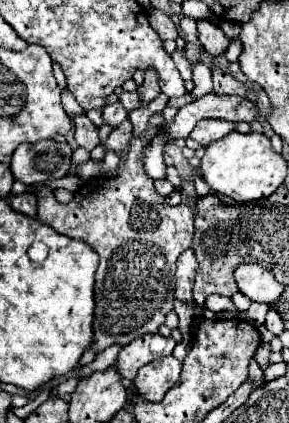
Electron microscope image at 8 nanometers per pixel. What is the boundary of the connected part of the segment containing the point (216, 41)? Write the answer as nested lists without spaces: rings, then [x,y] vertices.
[[[199,19],[197,27],[199,27],[199,41],[205,47],[205,51],[209,53],[209,57],[219,57],[227,51],[229,39],[219,27],[211,25],[207,19]]]

